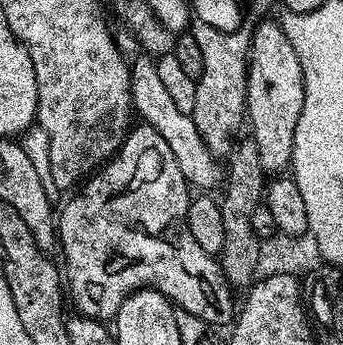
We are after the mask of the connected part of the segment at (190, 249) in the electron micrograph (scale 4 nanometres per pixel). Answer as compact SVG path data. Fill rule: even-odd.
M139 125L139 126L136 126L136 127L135 127L135 128L132 128L132 129L131 129L131 130L130 130L130 132L129 132L129 135L128 135L128 137L127 137L127 138L126 138L126 139L125 139L125 141L124 141L124 145L122 145L122 146L121 146L121 147L120 147L120 149L119 149L119 150L118 150L118 151L117 151L117 154L116 154L116 155L114 155L114 156L113 156L113 157L112 157L112 159L110 159L110 160L109 160L109 162L107 162L107 163L106 163L106 164L105 164L105 166L104 166L104 167L102 167L102 168L100 168L100 170L98 170L98 171L97 171L97 172L96 172L96 173L94 173L94 174L92 174L92 175L90 175L90 176L89 176L89 178L88 178L88 179L86 179L86 180L84 180L84 183L83 183L83 186L82 186L82 187L81 187L81 188L80 188L80 190L78 190L78 191L77 191L77 192L76 192L76 194L77 194L77 193L78 193L78 195L77 195L77 196L75 196L75 197L74 197L74 199L69 199L69 200L67 200L67 201L66 201L66 203L65 203L65 208L63 208L63 209L62 209L62 211L61 211L61 208L60 208L60 211L59 211L59 218L58 218L58 219L57 219L57 220L56 220L56 223L55 223L55 230L56 230L56 232L57 232L57 234L58 234L58 236L59 236L59 251L60 251L60 247L61 247L61 251L62 251L62 253L63 253L63 254L65 254L65 267L64 267L64 263L63 263L63 275L64 275L64 278L65 278L65 279L66 279L66 280L67 280L67 295L68 295L68 298L69 298L69 295L70 295L70 297L71 297L71 298L73 298L73 303L74 303L74 305L75 305L75 306L77 306L77 307L74 307L74 308L77 308L77 309L81 309L81 308L84 308L84 307L81 307L81 306L83 306L83 305L84 305L84 303L85 303L85 299L86 299L86 301L87 301L87 302L89 302L89 308L84 308L84 311L83 311L83 313L84 313L84 315L85 315L85 316L87 316L87 317L88 317L88 319L100 319L100 320L102 320L102 321L109 321L109 320L112 320L112 319L113 319L113 318L114 318L114 315L115 315L115 311L114 311L114 308L119 308L119 307L120 307L120 306L121 306L121 305L123 305L123 303L124 303L124 301L125 301L125 299L126 299L126 298L128 298L128 296L129 296L129 295L130 295L130 294L132 294L132 293L133 293L133 292L136 292L136 291L140 291L140 289L141 289L141 288L156 288L156 291L158 291L158 292L159 292L159 293L161 293L161 294L163 294L163 295L165 295L165 296L166 296L166 298L168 298L168 299L169 299L169 300L172 300L172 302L173 302L173 303L174 303L174 304L176 304L176 306L177 306L177 307L178 307L178 308L180 308L180 310L183 310L183 311L186 311L186 312L187 312L187 313L191 313L191 314L192 314L192 315L194 315L194 316L195 316L195 317L199 317L199 318L200 318L200 319L201 319L201 320L202 320L202 321L203 321L203 322L205 322L205 324L206 324L206 325L213 325L213 323L226 323L226 325L229 325L229 324L232 324L232 323L233 323L233 322L234 322L234 319L235 319L235 307L234 307L234 311L233 311L233 295L235 295L235 291L234 291L234 288L232 288L232 287L230 287L230 286L229 286L229 283L228 283L228 282L227 282L227 281L226 281L226 279L225 279L225 274L223 274L223 273L222 273L222 272L221 272L221 264L220 264L220 262L218 262L218 260L217 260L217 259L216 259L216 258L214 258L214 256L212 256L212 255L208 255L208 254L207 254L207 252L205 252L205 251L204 251L204 250L203 250L203 249L199 249L199 248L198 248L198 247L197 247L197 246L196 246L196 245L195 245L195 237L191 237L191 233L190 233L190 232L189 232L189 231L187 231L187 230L185 230L185 218L186 218L186 217L187 217L187 209L188 209L188 208L189 208L189 200L190 200L190 198L191 198L191 188L190 188L190 186L189 186L189 184L188 184L188 183L186 183L186 182L185 182L185 178L184 178L184 177L183 177L183 173L179 173L179 165L177 165L177 164L175 164L175 159L174 159L174 153L173 153L173 152L172 152L172 151L171 151L171 150L170 150L170 149L169 149L169 148L168 148L168 147L167 147L167 141L164 141L164 139L163 139L163 137L160 137L160 135L159 135L159 133L156 133L156 132L155 132L155 131L154 131L154 130L153 130L153 129L151 129L151 128L150 128L150 127L146 127L146 126L144 126L144 125ZM105 295L113 295L113 303L112 303L112 306L113 306L113 307L114 307L114 308L113 308L113 307L112 307L112 306L111 306L111 307L110 307L110 308L109 308L109 307L105 307L105 303L104 303L104 299L105 299Z

